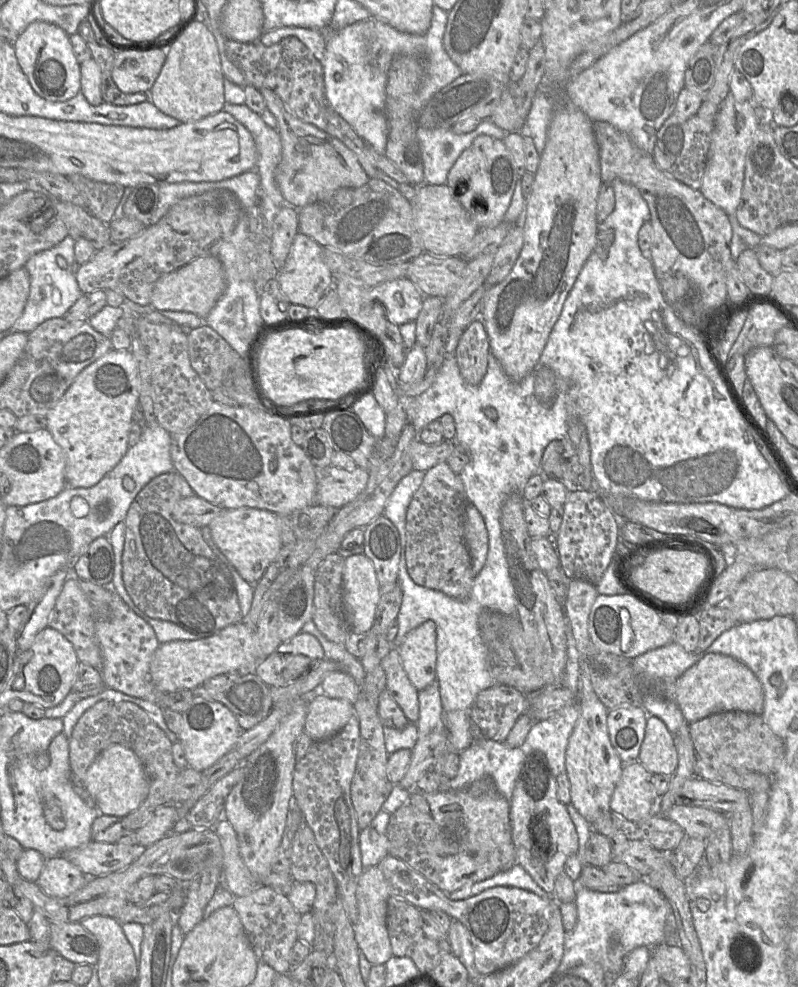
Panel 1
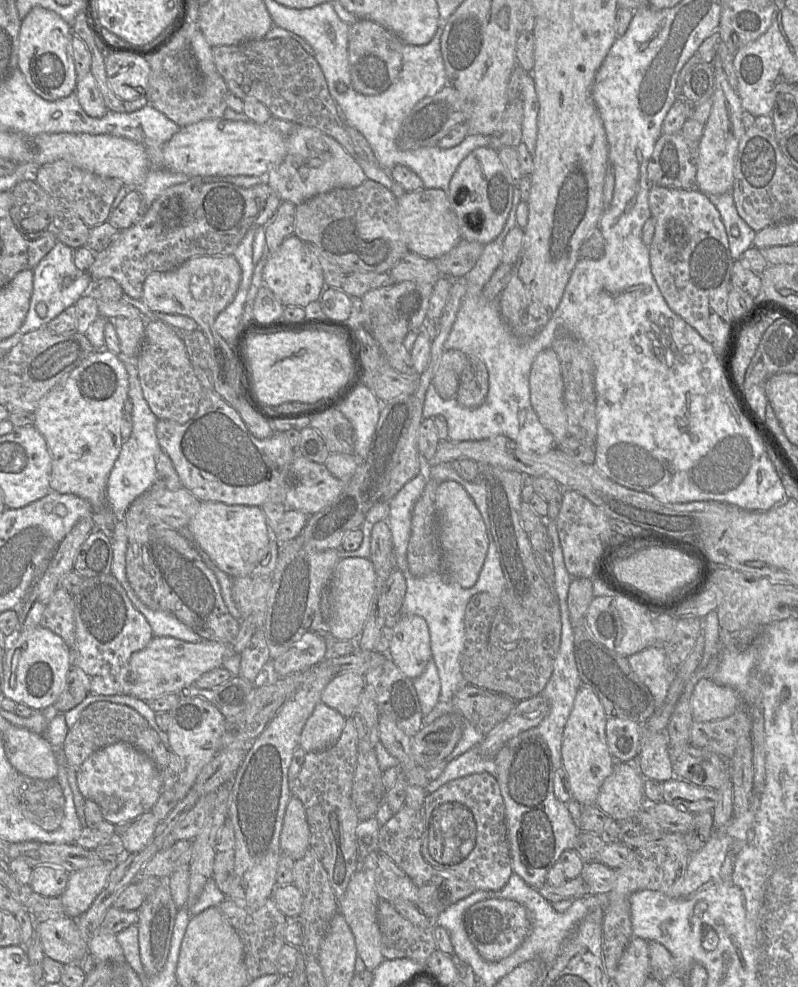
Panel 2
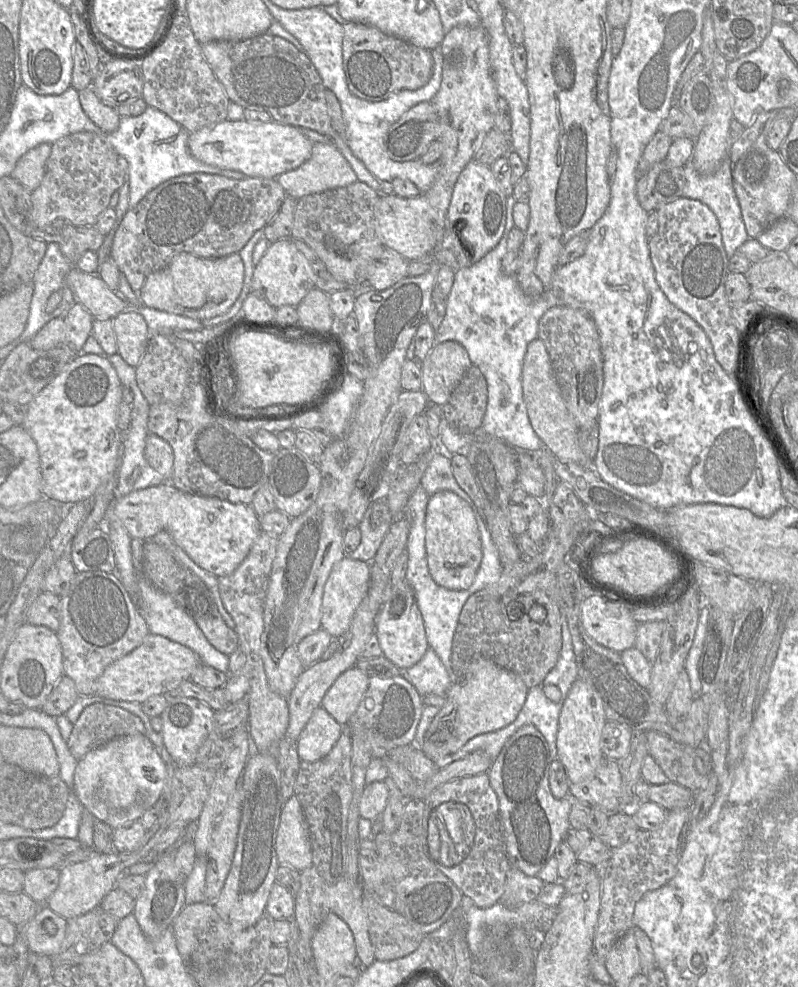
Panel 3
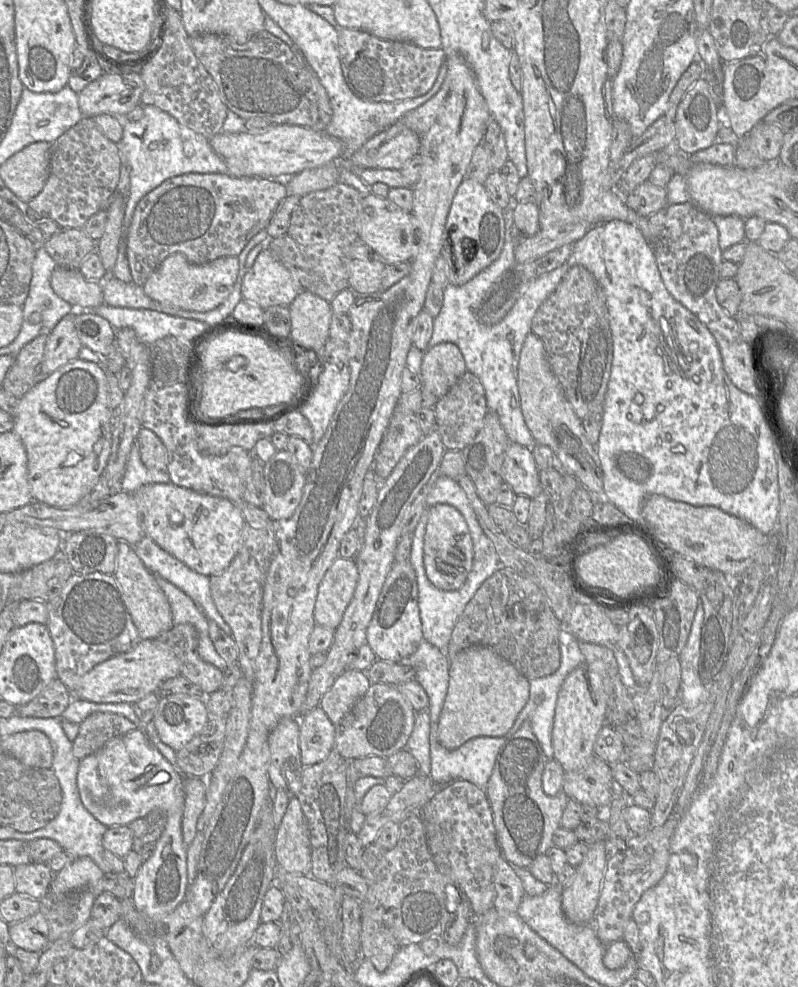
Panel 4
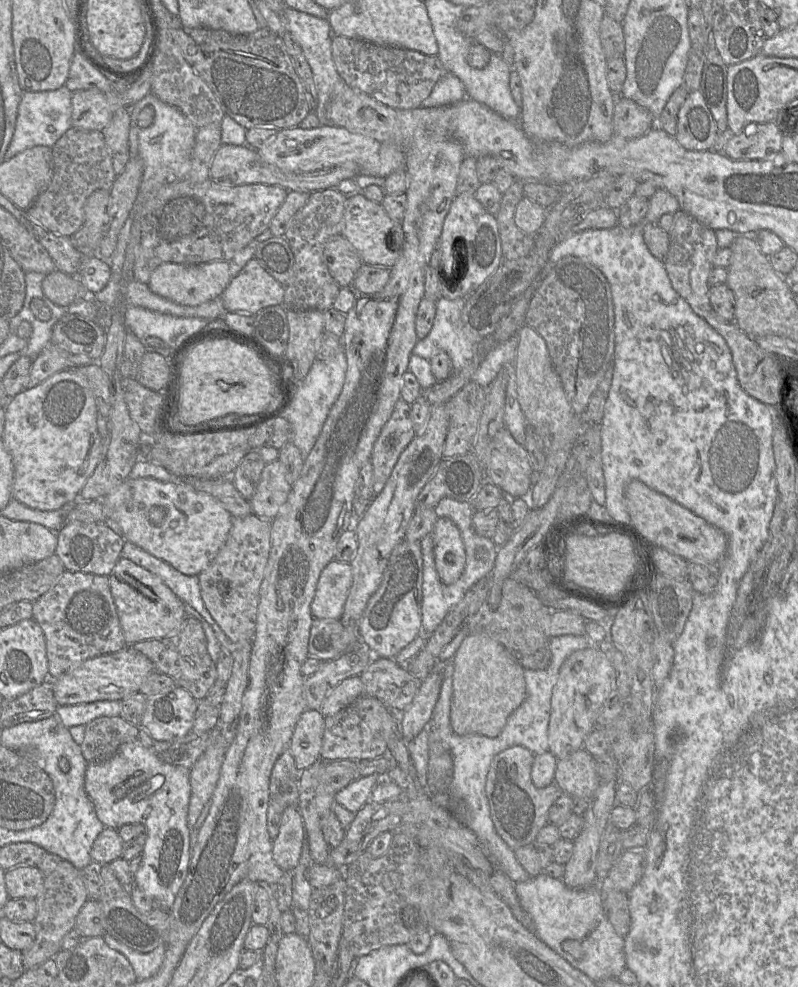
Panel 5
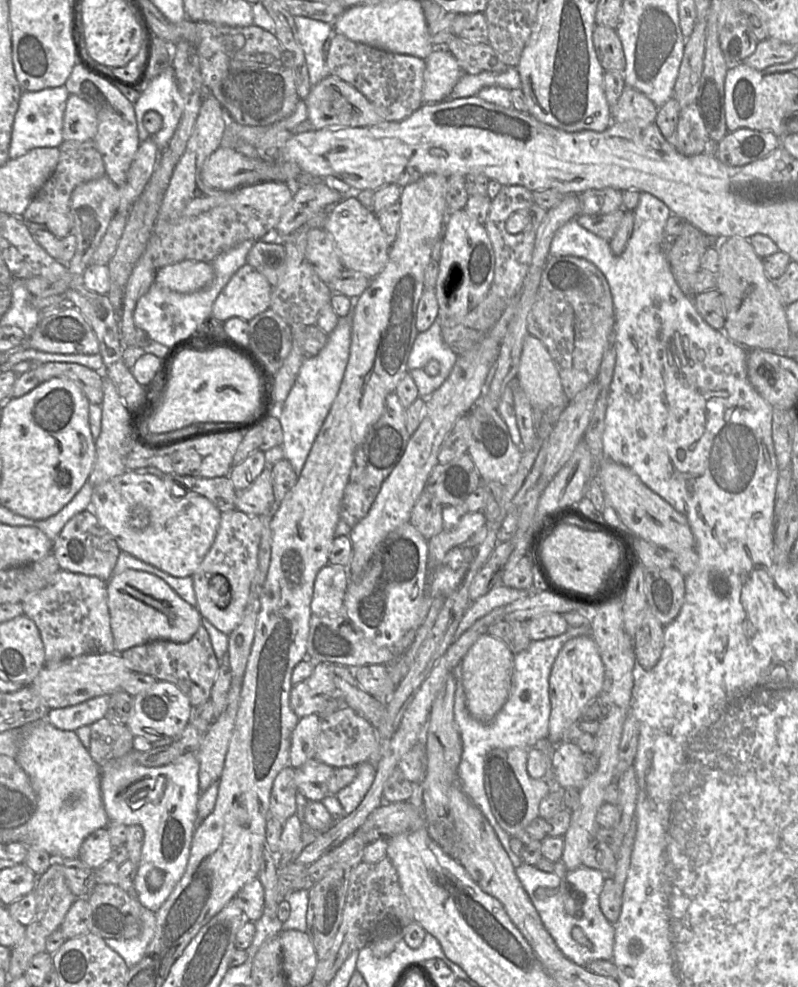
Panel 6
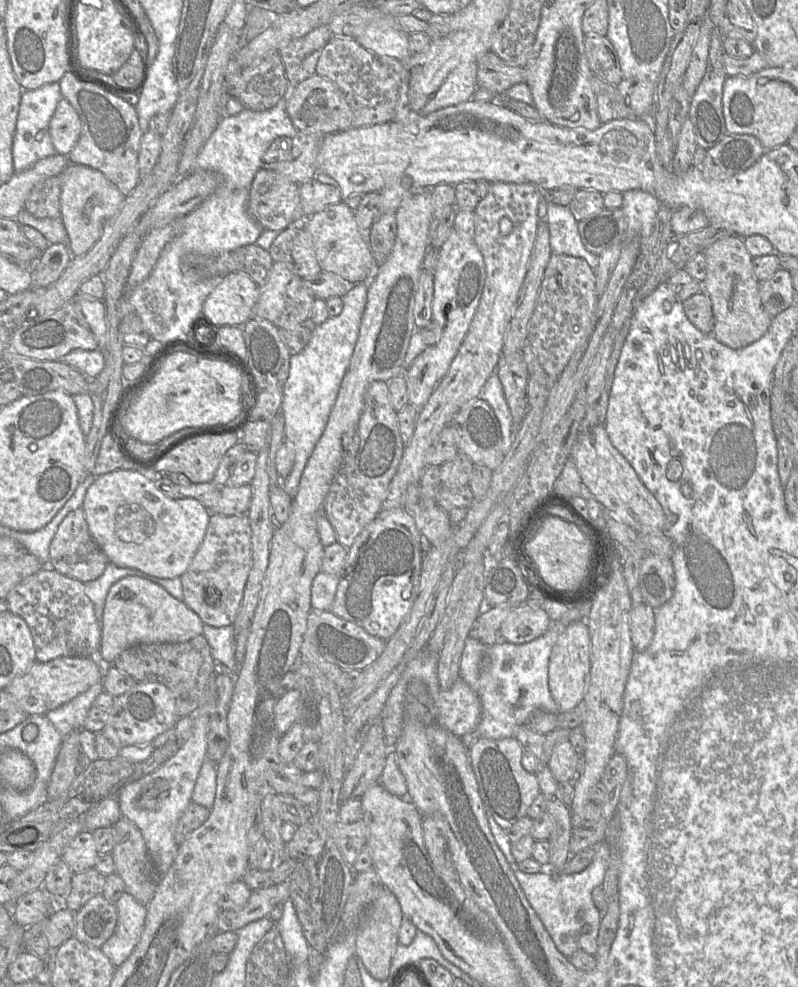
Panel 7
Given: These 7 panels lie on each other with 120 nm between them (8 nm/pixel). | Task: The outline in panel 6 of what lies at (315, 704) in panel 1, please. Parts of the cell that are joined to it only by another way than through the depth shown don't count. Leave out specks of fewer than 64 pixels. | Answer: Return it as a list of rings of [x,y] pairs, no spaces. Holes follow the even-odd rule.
[[[310,714],[299,719],[291,734],[289,762],[287,766],[296,769],[314,758],[315,741],[322,719]]]

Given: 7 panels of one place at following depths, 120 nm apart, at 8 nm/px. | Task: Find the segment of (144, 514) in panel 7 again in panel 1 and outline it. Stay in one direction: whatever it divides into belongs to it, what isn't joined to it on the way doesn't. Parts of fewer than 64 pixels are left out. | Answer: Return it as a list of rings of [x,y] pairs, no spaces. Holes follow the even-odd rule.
[[[259,508],[223,509],[208,525],[211,536],[221,553],[248,583],[255,584],[284,546],[279,528],[279,515]]]

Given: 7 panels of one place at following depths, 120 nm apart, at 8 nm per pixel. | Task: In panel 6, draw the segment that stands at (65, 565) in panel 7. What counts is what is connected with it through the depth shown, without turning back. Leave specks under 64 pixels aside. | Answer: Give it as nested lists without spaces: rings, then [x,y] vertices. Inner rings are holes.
[[[86,509],[73,516],[62,528],[52,547],[60,569],[95,576],[107,582],[113,576],[121,550],[110,532],[103,527],[92,509]]]

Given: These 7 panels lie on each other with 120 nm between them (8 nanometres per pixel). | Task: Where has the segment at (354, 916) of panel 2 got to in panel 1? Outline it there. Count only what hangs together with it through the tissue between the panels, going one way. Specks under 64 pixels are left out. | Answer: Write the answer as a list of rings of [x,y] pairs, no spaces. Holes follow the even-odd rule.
[[[378,866],[364,869],[356,890],[358,920],[353,924],[353,929],[359,951],[372,965],[384,965],[394,956],[386,922],[387,904],[390,897],[390,887],[383,871]]]

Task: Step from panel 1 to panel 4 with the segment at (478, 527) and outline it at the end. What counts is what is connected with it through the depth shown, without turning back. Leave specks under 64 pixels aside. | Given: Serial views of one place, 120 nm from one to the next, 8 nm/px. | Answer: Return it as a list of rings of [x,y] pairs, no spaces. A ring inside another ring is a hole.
[[[438,503],[429,508],[423,556],[427,578],[437,588],[457,590],[466,581],[473,563],[473,543],[463,515],[454,506]]]

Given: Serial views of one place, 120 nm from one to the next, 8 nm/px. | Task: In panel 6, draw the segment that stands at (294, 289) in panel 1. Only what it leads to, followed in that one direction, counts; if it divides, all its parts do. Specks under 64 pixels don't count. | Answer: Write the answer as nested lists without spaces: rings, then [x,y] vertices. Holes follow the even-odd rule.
[[[245,263],[218,294],[211,316],[221,322],[231,317],[250,321],[270,308],[271,291],[266,277]]]

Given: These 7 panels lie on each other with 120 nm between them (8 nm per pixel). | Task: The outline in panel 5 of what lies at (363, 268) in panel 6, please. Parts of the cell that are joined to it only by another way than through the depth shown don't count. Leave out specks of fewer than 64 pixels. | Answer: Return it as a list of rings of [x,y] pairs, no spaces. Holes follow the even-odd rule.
[[[355,195],[346,199],[341,235],[356,249],[363,264],[386,268],[391,268],[394,265],[404,243],[401,223],[393,221],[387,215],[381,203],[371,201],[364,195]]]

